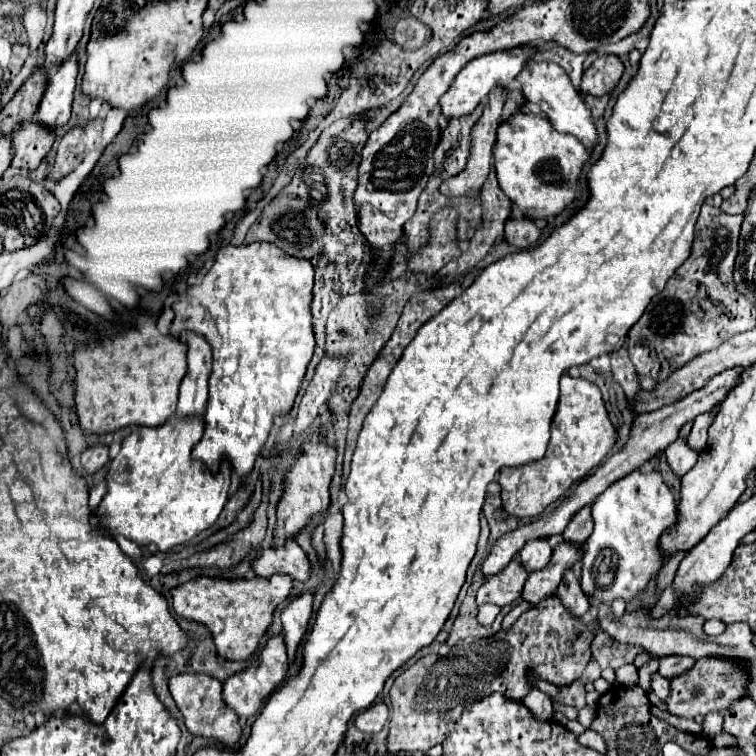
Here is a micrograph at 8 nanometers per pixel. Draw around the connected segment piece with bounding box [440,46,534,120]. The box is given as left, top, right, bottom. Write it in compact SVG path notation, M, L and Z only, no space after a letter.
M518 46L518 48L512 48L512 50L502 50L502 52L492 52L492 54L486 54L486 56L478 56L472 62L468 62L458 72L458 76L454 78L452 86L448 88L448 92L440 98L442 116L446 116L450 120L450 118L458 118L458 116L470 114L488 96L488 92L496 84L508 86L518 76L518 72L524 68L524 64L532 58L532 54L534 54L532 48L520 48Z

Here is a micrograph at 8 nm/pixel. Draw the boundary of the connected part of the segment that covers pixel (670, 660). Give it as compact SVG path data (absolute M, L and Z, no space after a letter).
M664 656L660 658L660 674L664 678L674 678L676 674L682 674L684 670L688 670L688 666L692 666L694 658L684 658L684 656Z

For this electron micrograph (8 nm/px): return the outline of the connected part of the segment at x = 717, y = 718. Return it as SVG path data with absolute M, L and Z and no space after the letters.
M712 711L708 713L703 721L702 736L713 740L714 737L722 732L724 712Z

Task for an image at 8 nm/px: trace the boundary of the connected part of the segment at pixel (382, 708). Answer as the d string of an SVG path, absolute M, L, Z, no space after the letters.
M378 702L374 706L370 706L368 710L364 710L362 714L358 714L356 718L356 728L368 734L376 734L384 728L388 718L388 706L384 702Z

